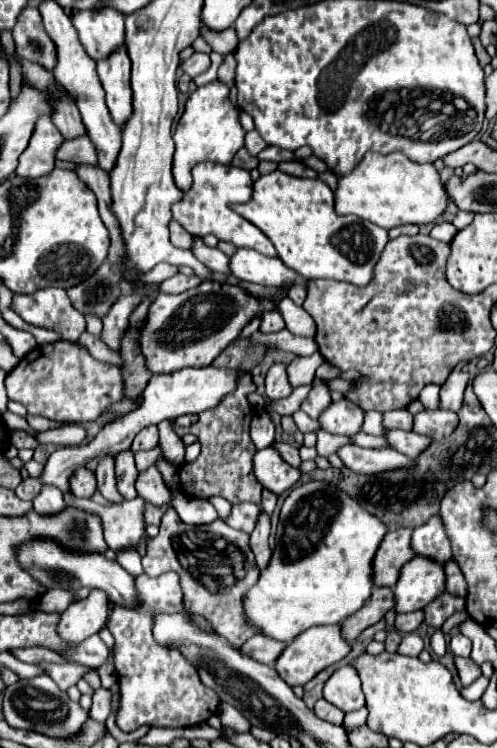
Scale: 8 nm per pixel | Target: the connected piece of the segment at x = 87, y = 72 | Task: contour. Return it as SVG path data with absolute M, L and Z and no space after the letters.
M45 1L45 3L41 3L39 11L41 11L41 17L43 17L45 31L57 47L57 65L53 69L53 75L71 95L75 95L75 103L79 107L83 125L87 129L87 137L93 141L93 145L97 149L99 167L105 169L105 171L111 171L113 163L117 159L117 151L121 149L121 129L111 121L111 115L105 107L103 89L101 89L101 83L99 83L97 71L95 71L95 61L89 59L89 55L85 53L85 47L79 41L77 29L71 23L71 17L61 7L57 7L57 3Z

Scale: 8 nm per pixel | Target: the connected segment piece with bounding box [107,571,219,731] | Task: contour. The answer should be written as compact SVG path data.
M165 571L157 577L141 573L139 577L135 577L135 589L139 593L137 599L141 599L139 605L137 607L115 605L113 613L107 621L107 627L115 637L115 671L119 675L117 681L119 681L119 689L121 689L121 701L119 701L119 709L117 709L117 727L121 731L135 731L137 727L141 727L145 723L149 723L151 727L191 727L197 723L205 723L217 711L219 695L201 683L197 667L177 647L159 645L153 637L155 615L161 615L161 613L187 615L185 605L183 605L183 591L179 585L179 575L175 571Z

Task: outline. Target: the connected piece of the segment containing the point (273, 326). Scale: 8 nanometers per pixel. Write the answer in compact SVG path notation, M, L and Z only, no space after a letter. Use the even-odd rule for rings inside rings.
M265 311L265 315L261 315L261 331L273 333L281 329L285 329L285 321L279 311Z

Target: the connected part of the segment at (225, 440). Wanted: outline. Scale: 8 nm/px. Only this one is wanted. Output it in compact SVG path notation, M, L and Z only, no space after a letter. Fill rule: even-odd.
M241 371L235 391L225 395L217 407L203 411L199 415L197 425L185 429L185 427L177 427L171 421L177 435L193 433L201 443L201 457L197 461L183 463L179 467L179 477L187 495L201 497L201 499L209 495L221 495L229 503L239 503L239 501L251 501L257 505L261 503L261 483L253 475L253 455L257 453L257 449L249 437L249 423L251 423L249 419L253 415L253 407L247 395L255 391L257 385L251 373Z

